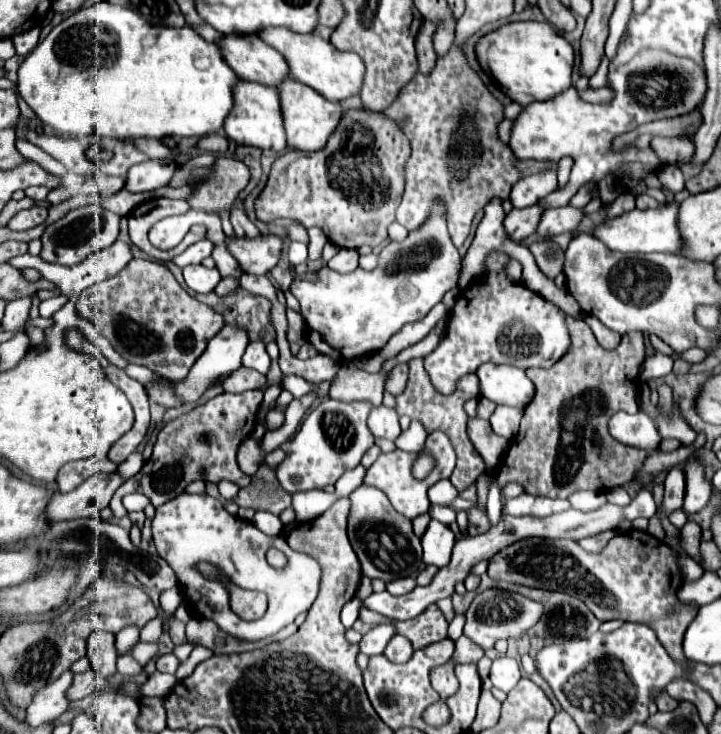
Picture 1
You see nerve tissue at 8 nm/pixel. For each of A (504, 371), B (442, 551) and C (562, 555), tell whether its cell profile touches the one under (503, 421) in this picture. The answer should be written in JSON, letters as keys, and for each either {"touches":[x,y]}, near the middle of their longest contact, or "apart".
{"A":{"touches":[510,406]},"B":"apart","C":"apart"}

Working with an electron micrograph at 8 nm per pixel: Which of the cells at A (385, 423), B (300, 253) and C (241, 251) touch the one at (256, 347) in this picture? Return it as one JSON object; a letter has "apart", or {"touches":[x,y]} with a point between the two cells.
{"A":"apart","B":"apart","C":"apart"}

